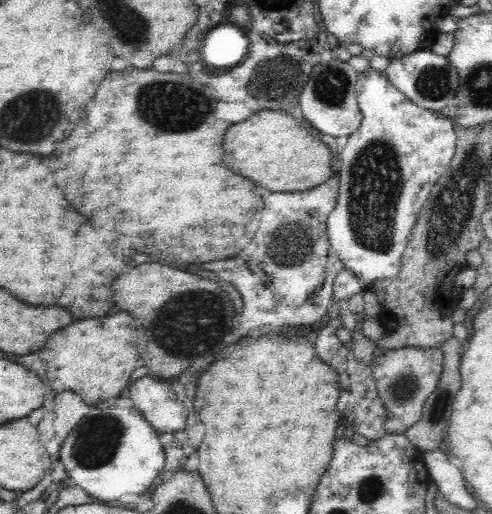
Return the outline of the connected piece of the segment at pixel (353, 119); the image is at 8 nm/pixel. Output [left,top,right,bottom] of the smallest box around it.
[299,59,362,137]

